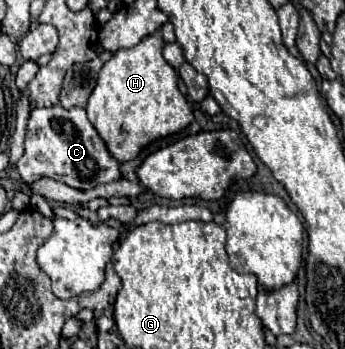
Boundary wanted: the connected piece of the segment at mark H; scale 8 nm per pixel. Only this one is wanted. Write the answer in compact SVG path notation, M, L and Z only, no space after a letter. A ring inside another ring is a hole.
M148 34L138 46L114 52L90 94L88 120L118 162L132 160L152 140L180 132L194 120L193 110L178 88L178 72L164 60L162 50L164 38Z

